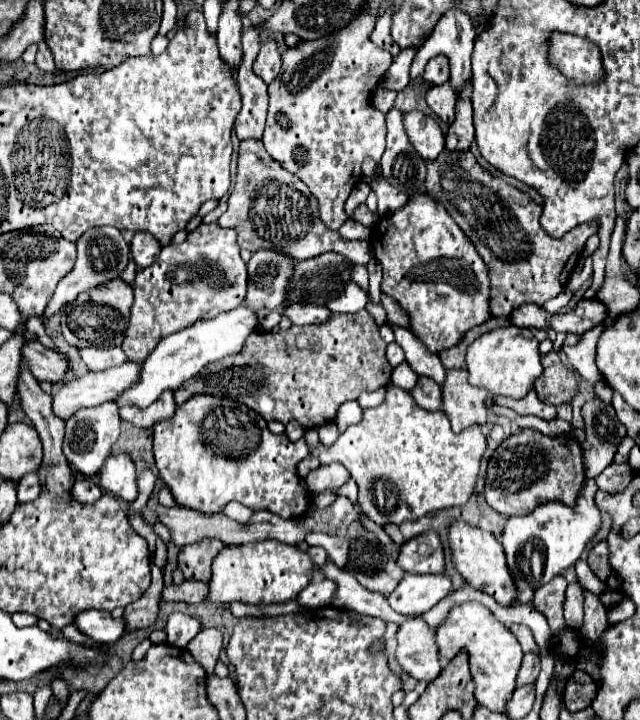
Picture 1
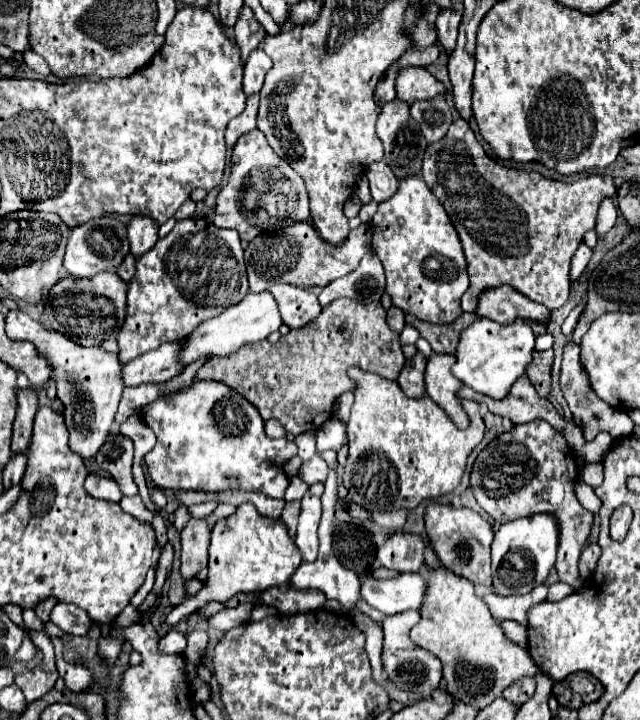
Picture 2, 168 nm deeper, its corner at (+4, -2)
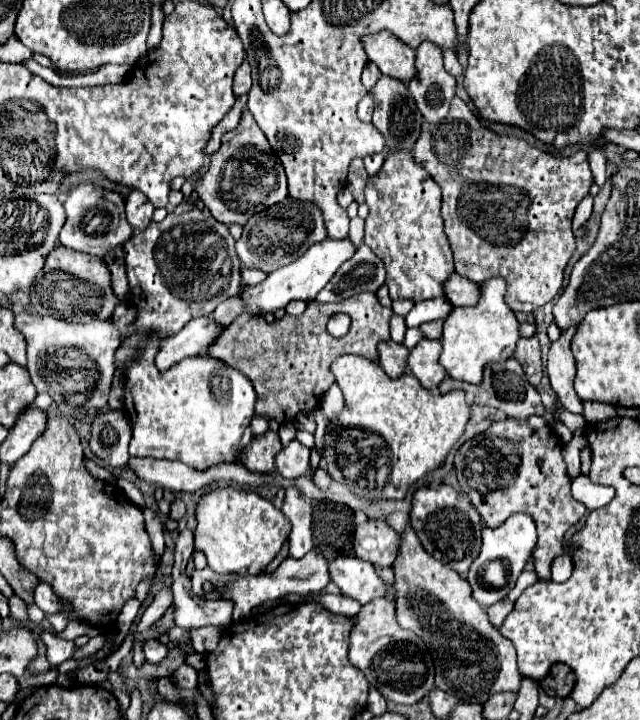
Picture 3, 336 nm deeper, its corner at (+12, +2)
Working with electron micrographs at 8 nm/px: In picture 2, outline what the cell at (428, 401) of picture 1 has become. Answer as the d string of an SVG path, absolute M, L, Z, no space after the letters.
M416 352L414 358L406 360L406 364L400 370L400 376L396 380L406 396L418 398L418 396L426 394L426 388L424 388L424 368L426 368L426 358L420 352Z

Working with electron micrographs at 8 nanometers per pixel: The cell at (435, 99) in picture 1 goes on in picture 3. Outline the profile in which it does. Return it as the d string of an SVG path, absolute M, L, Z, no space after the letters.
M378 32L376 36L364 38L364 50L382 74L410 82L416 78L416 54L406 44L400 44L390 32Z

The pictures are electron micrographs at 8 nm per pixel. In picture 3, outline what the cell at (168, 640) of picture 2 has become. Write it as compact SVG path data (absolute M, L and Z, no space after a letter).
M148 640L144 644L144 654L146 654L146 660L152 662L152 664L158 664L160 660L164 660L168 656L168 646L164 646L160 640Z

